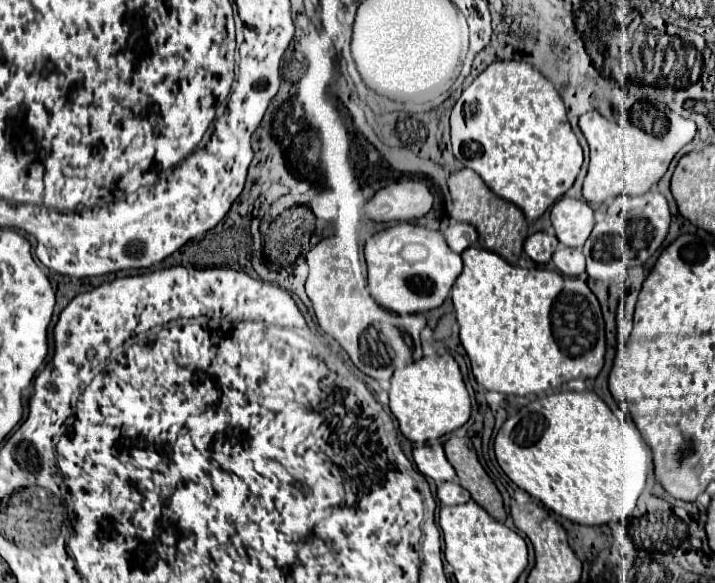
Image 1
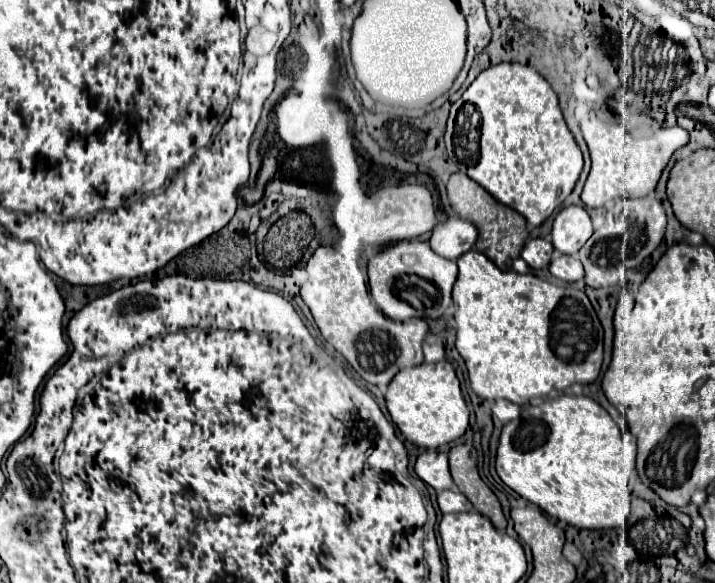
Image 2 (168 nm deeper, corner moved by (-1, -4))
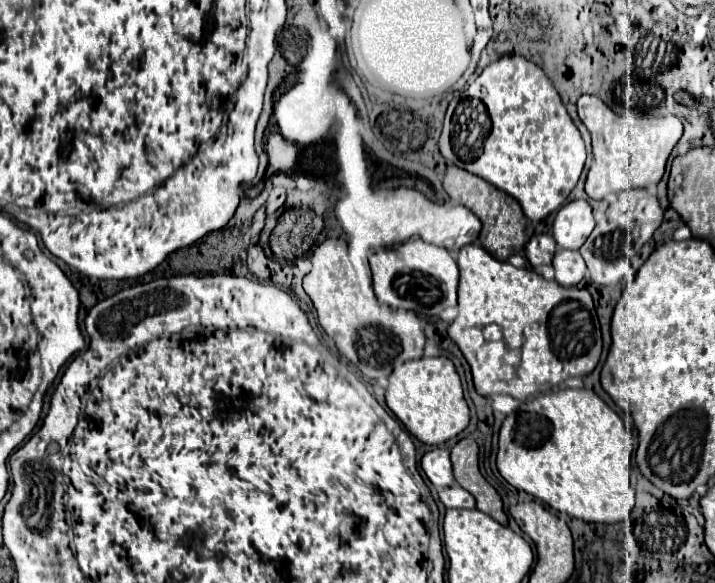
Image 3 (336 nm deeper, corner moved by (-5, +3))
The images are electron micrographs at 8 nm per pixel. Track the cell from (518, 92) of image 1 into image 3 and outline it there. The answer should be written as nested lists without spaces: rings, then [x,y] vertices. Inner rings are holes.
[[[520,55],[500,57],[474,79],[474,83],[462,93],[458,105],[452,105],[446,113],[438,147],[448,163],[470,171],[512,195],[520,203],[524,215],[536,223],[562,207],[570,191],[576,187],[586,161],[580,131],[562,105],[554,85],[538,65]]]

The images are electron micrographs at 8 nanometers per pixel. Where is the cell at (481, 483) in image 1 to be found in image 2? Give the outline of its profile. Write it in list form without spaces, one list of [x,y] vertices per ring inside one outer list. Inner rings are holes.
[[[458,444],[448,452],[448,458],[450,458],[452,478],[458,484],[460,492],[464,492],[464,496],[468,496],[468,500],[474,504],[474,508],[482,516],[490,518],[490,522],[498,530],[504,530],[506,518],[502,514],[502,506],[500,506],[498,498],[494,496],[494,492],[482,482],[478,468],[476,468],[476,460],[472,458],[470,450],[464,444]]]

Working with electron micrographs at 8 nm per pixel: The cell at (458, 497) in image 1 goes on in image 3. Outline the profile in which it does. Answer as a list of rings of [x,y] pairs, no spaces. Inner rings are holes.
[[[455,478],[454,483],[452,483],[450,487],[440,487],[437,491],[440,501],[442,501],[444,507],[446,507],[446,511],[448,511],[448,509],[456,509],[456,511],[458,511],[458,509],[476,509],[474,497],[472,497],[466,489],[462,489]]]

